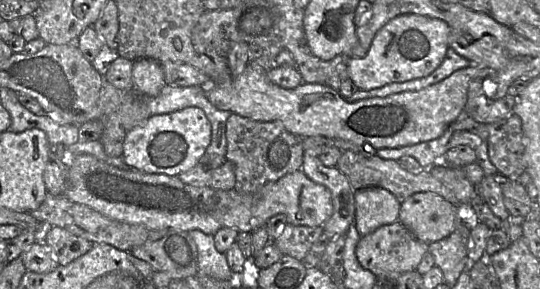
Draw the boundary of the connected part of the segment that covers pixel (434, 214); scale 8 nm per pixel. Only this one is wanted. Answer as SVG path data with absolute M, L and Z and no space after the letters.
M418 192L400 204L398 221L428 245L449 236L462 222L458 208L433 192Z

